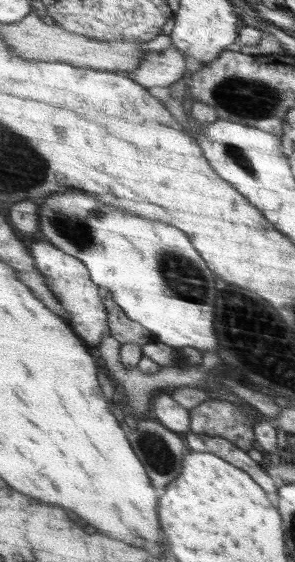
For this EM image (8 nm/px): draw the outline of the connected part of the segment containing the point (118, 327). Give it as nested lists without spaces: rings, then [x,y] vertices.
[[[102,289],[101,294],[105,300],[109,311],[113,336],[123,344],[137,343],[138,345],[148,345],[155,341],[156,335],[142,323],[133,320],[124,308],[116,303],[112,290]]]

